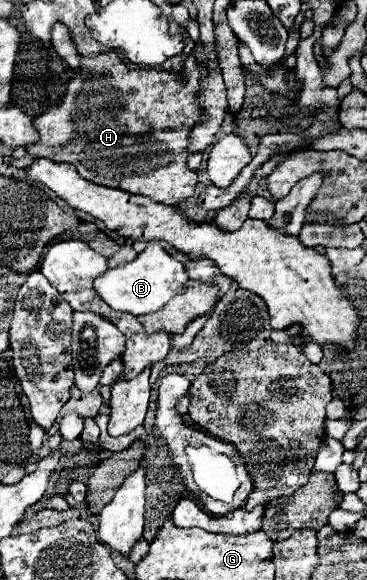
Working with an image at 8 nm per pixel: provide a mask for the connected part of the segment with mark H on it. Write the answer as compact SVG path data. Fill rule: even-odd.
M104 51L90 57L80 55L80 69L72 71L60 105L48 107L42 115L34 117L34 127L38 129L40 139L28 147L28 155L48 157L56 163L66 161L92 183L146 195L156 203L178 205L190 199L198 185L198 173L188 169L186 155L188 133L204 115L204 109L198 109L198 91L206 71L208 69L198 63L194 51L184 61L180 77L164 69L132 69L116 51Z

